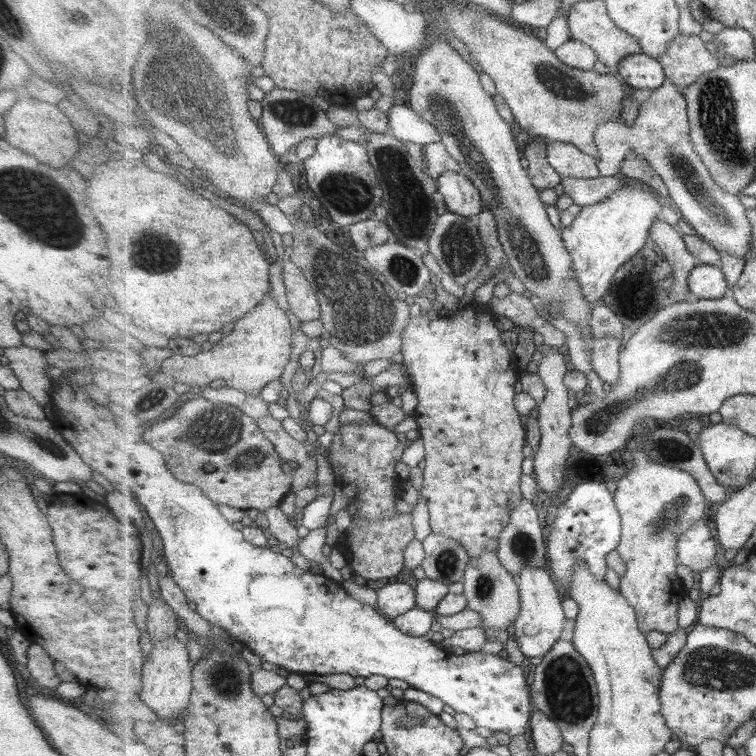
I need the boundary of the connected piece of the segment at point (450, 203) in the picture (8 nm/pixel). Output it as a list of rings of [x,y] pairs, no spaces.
[[[443,172],[437,184],[447,210],[469,217],[477,216],[484,210],[480,189],[462,172]]]

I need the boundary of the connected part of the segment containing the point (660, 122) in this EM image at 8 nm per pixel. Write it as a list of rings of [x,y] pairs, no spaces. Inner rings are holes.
[[[667,79],[661,88],[652,91],[651,97],[640,103],[635,124],[629,125],[621,118],[597,127],[600,176],[612,177],[620,173],[625,158],[632,153],[647,159],[665,181],[671,198],[696,234],[709,241],[719,252],[743,257],[747,262],[749,251],[753,250],[753,226],[748,210],[741,204],[739,195],[725,191],[713,180],[712,173],[693,147],[691,131],[688,101],[677,84],[671,84]]]

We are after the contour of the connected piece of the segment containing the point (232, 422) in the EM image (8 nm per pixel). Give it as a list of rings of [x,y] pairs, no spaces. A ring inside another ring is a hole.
[[[201,396],[193,397],[177,410],[171,419],[163,421],[158,419],[153,421],[155,424],[150,423],[149,434],[144,438],[153,448],[164,454],[165,462],[168,462],[168,466],[179,480],[202,488],[204,494],[217,506],[227,505],[243,511],[256,509],[261,513],[269,508],[280,507],[291,493],[293,478],[289,472],[283,472],[281,468],[283,460],[279,451],[262,433],[257,421],[246,416],[235,405],[213,403]]]

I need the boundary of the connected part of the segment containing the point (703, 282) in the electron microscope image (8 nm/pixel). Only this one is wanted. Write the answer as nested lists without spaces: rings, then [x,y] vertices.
[[[699,263],[691,272],[689,290],[699,299],[717,300],[730,295],[729,283],[720,265]]]

